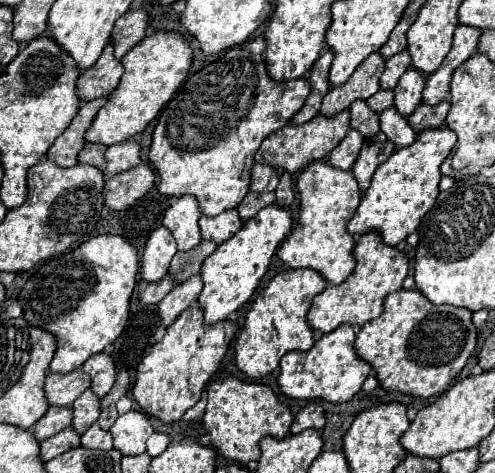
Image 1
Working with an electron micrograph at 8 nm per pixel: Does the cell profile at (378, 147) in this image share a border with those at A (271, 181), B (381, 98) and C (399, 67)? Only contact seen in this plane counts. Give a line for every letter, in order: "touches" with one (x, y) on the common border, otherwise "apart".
A: apart
B: apart
C: apart

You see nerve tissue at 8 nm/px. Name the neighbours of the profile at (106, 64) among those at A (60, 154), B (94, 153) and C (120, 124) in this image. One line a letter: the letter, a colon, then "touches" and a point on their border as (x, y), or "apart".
A: touches (95, 97)
B: apart
C: touches (120, 77)

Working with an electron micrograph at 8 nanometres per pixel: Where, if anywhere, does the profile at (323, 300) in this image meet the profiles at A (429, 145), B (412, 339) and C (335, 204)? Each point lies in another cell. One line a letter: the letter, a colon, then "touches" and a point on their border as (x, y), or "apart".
A: touches (380, 234)
B: touches (383, 308)
C: touches (353, 268)

